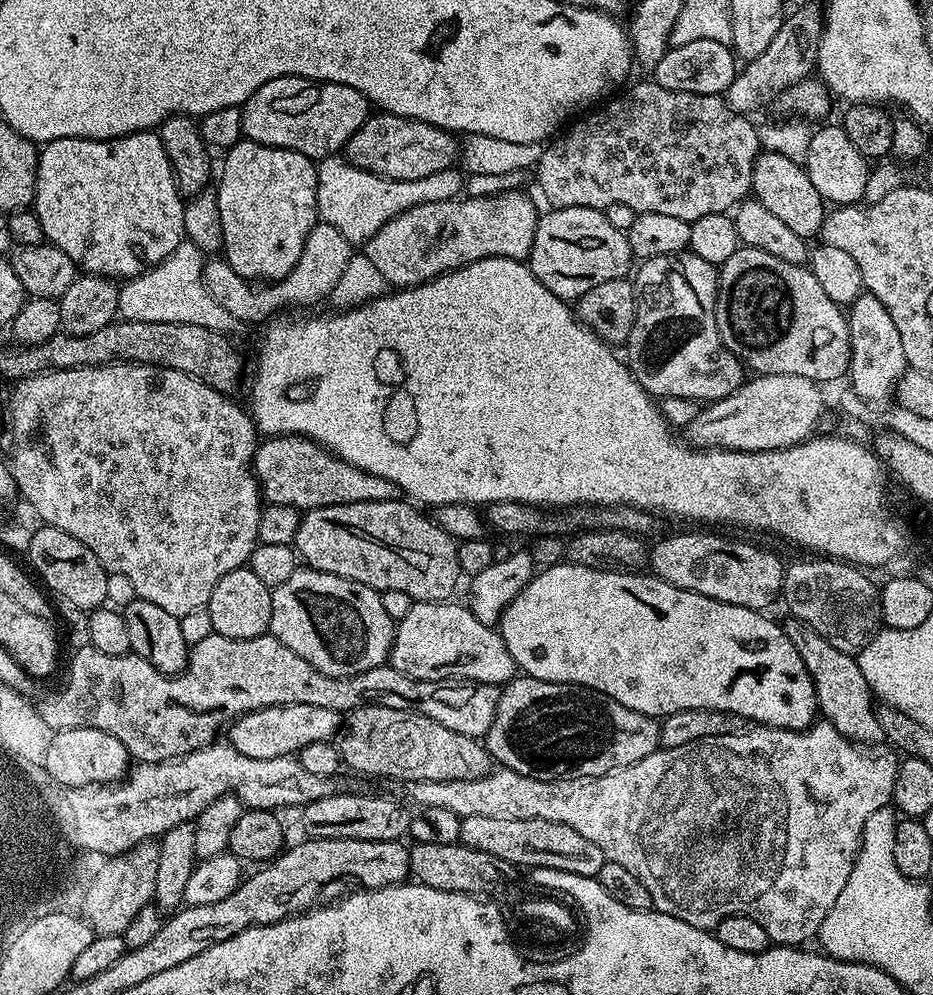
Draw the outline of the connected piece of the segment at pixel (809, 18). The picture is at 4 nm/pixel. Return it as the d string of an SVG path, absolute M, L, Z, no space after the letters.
M819 3L808 4L805 8L800 8L797 12L789 11L784 17L782 26L778 26L778 34L774 34L770 46L766 46L763 54L758 54L758 58L747 61L737 71L734 82L730 82L726 93L728 105L735 112L752 114L755 108L760 108L763 104L775 101L785 89L794 86L802 80L807 80L817 71L816 59L818 58L818 46L824 33L824 10Z

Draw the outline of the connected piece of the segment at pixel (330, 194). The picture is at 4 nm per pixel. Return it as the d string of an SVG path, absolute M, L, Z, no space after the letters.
M343 155L326 156L316 164L316 214L323 223L334 226L334 229L338 230L350 245L363 246L382 225L390 222L398 214L426 202L457 199L463 193L460 192L464 188L463 175L465 176L465 173L459 167L453 166L446 170L438 170L438 174L430 174L430 178L395 180L370 174L358 166L349 164Z

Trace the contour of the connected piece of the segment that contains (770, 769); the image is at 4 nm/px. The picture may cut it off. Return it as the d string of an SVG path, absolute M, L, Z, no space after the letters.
M813 722L807 730L795 732L789 728L770 728L767 726L748 726L743 730L737 730L730 734L722 734L721 736L711 736L710 738L698 738L698 742L690 742L686 746L678 746L677 748L660 748L654 754L650 754L646 758L642 758L642 762L634 762L630 766L622 766L610 770L606 774L598 774L597 776L583 776L582 778L570 778L569 780L539 780L538 778L530 778L526 774L518 774L509 768L493 767L490 774L486 774L482 778L474 778L473 780L455 780L454 782L418 782L411 785L412 800L416 806L420 808L429 808L430 806L442 806L442 810L454 810L454 814L458 814L462 818L465 816L481 816L482 818L514 818L521 820L522 818L542 818L546 822L562 822L562 826L570 826L570 830L578 830L578 834L582 834L582 838L587 838L590 842L594 842L594 846L598 846L598 850L602 850L605 860L610 862L618 862L618 866L622 866L625 870L630 870L630 874L638 874L638 878L642 881L642 886L646 886L646 890L650 890L650 898L652 899L652 908L658 912L665 912L674 918L678 918L682 922L690 922L690 926L702 928L705 930L715 930L718 922L722 922L722 918L730 918L731 916L749 916L754 918L759 924L764 925L769 941L776 946L804 946L807 945L807 940L815 941L817 939L822 922L826 922L826 914L830 914L830 909L834 907L834 902L838 902L838 894L842 894L842 886L846 886L846 878L850 878L850 870L852 864L860 851L860 839L864 833L866 826L866 818L870 818L870 814L874 814L874 810L879 808L887 809L892 804L892 791L894 790L894 782L896 781L896 769L898 767L898 756L895 751L889 750L887 747L881 746L860 746L853 744L852 741L845 738L833 724L827 722Z

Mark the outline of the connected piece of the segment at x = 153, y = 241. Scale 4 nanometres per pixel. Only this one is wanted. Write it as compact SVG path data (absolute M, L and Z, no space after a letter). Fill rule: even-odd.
M155 131L135 132L129 136L120 136L116 140L83 140L82 138L62 138L49 140L39 149L40 161L36 167L36 199L34 211L44 231L44 240L53 244L58 250L70 254L70 258L85 273L107 278L131 278L147 271L163 262L170 253L185 239L184 205L185 197L181 196L176 185L176 175L172 173L170 158L162 146L159 135Z

